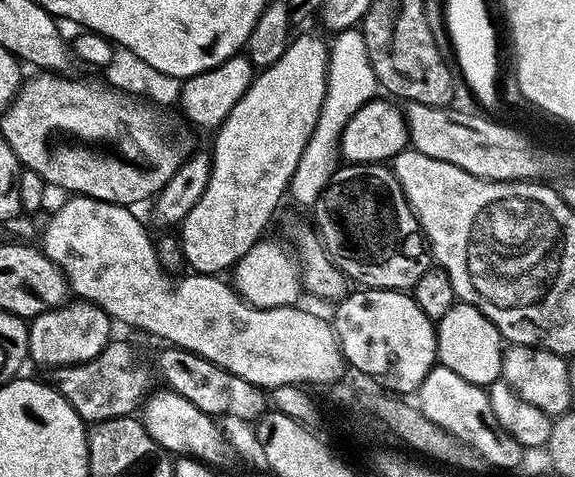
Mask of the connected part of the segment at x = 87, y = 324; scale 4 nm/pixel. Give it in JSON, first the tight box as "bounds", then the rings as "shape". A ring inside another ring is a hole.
{"bounds":[28,302,114,370],"shape":[[[66,302],[60,308],[50,310],[46,314],[37,316],[31,321],[28,329],[28,354],[31,363],[34,365],[41,364],[44,370],[54,368],[74,366],[75,364],[84,364],[92,359],[98,358],[108,344],[114,340],[112,328],[114,329],[114,321],[111,316],[107,316],[102,309],[87,302]]]}

